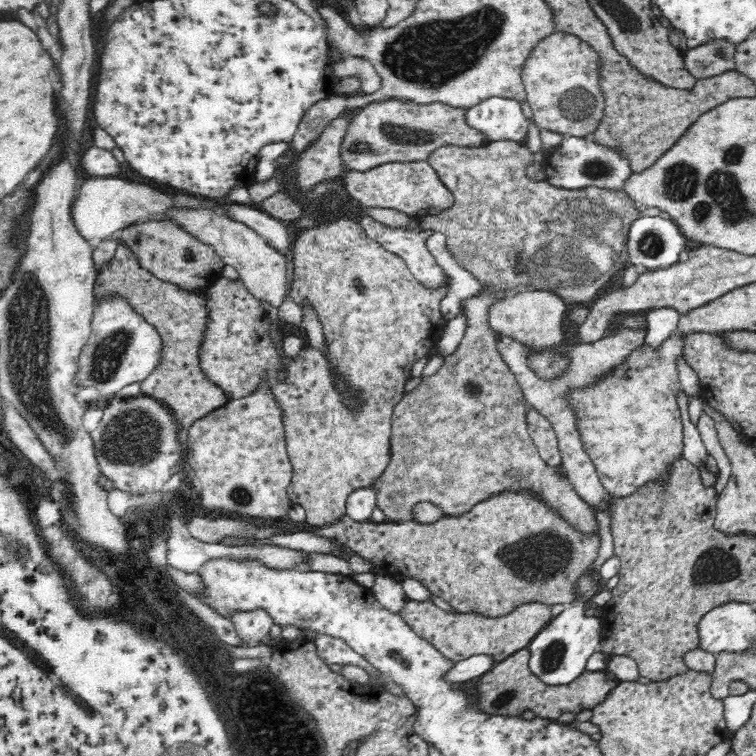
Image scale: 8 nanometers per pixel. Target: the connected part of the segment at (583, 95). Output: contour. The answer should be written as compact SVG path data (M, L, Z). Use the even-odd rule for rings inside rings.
M562 32L550 33L531 51L522 70L525 98L539 128L562 136L583 137L596 130L603 100L597 88L596 53L581 38Z

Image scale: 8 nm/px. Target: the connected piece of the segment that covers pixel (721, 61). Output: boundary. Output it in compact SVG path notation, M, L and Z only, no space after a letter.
M716 37L706 39L703 43L685 52L684 62L692 76L703 79L736 71L737 42Z

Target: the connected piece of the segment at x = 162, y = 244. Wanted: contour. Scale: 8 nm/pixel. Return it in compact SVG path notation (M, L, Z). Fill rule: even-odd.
M146 221L120 229L115 237L124 240L123 244L135 252L143 268L165 282L187 290L198 290L211 287L222 278L225 265L213 247L201 244L199 240L174 226L172 222Z

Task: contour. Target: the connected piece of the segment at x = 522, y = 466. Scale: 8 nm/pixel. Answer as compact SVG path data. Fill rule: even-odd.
M508 139L501 141L495 140L490 146L486 146L484 149L453 148L453 146L450 146L450 148L440 148L440 150L436 150L436 152L432 154L431 158L428 158L428 161L432 163L432 167L438 171L438 176L442 179L442 182L454 195L454 206L452 206L450 210L439 214L437 217L426 216L423 219L419 219L394 208L379 206L369 207L362 203L358 206L366 216L392 228L412 231L416 226L420 225L420 230L422 231L432 230L432 232L444 234L444 236L446 236L446 242L444 242L446 255L450 255L450 258L454 260L454 265L462 269L464 273L470 274L472 279L478 283L478 287L480 287L478 288L478 292L474 292L472 296L462 297L457 302L457 317L464 319L464 327L466 327L458 352L454 352L452 356L448 356L448 358L444 359L442 368L440 368L430 380L426 380L427 382L416 395L400 399L394 408L394 414L392 416L392 460L390 466L388 466L388 470L386 470L386 472L378 478L378 482L374 484L378 487L377 506L384 512L385 522L401 523L414 520L414 516L416 516L416 506L424 502L431 502L432 504L442 507L447 515L457 515L468 512L468 510L474 505L480 504L480 502L500 496L500 494L504 494L504 492L509 492L509 494L527 496L529 500L541 504L543 508L547 508L547 512L551 512L553 516L557 516L557 520L561 520L568 529L572 529L572 531L579 534L581 538L601 538L600 534L602 534L602 528L598 512L576 492L572 483L563 473L560 473L552 466L548 466L547 462L539 455L533 440L529 437L527 431L527 416L528 412L530 412L530 407L524 399L523 392L518 385L514 373L504 362L500 354L497 343L500 336L491 326L491 310L492 306L498 304L500 300L516 297L517 293L535 294L541 291L552 293L552 295L560 297L569 307L581 306L581 308L591 308L593 302L596 302L596 299L604 297L606 294L614 292L614 290L620 290L620 288L623 288L624 273L626 265L629 263L628 248L625 244L626 230L627 226L638 217L638 212L636 210L637 207L633 206L633 202L626 192L607 192L607 190L598 190L597 188L560 190L560 187L552 186L546 179L538 179L536 175L530 175L528 170L530 170L532 166L543 164L541 162L543 156L544 151L542 148L538 150L530 149L525 142L511 141Z

